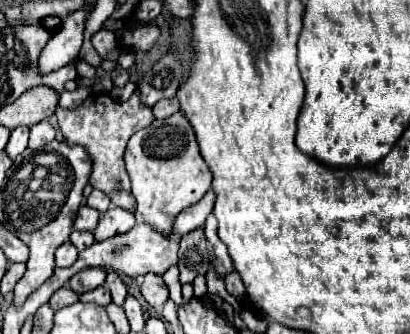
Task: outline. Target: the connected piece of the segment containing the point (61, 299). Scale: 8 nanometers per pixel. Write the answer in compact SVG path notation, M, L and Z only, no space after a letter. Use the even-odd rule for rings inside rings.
M60 288L60 290L56 290L56 292L52 294L52 298L50 298L50 306L52 306L54 310L60 310L60 308L70 306L70 304L74 304L74 302L78 302L78 294L74 294L70 288Z

